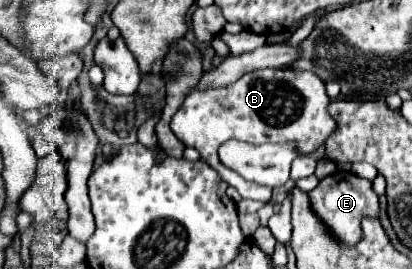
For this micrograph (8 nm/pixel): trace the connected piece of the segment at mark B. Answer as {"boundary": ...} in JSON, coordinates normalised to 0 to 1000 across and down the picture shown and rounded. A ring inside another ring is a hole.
{"boundary":[[[643,253],[595,275],[546,327],[464,342],[420,431],[420,498],[449,543],[478,550],[488,587],[551,677],[551,617],[541,617],[527,580],[527,550],[541,528],[561,513],[604,535],[718,524],[731,580],[755,572],[784,543],[789,513],[813,483],[813,446],[794,416],[799,379],[789,305],[774,297],[769,275]]]}

